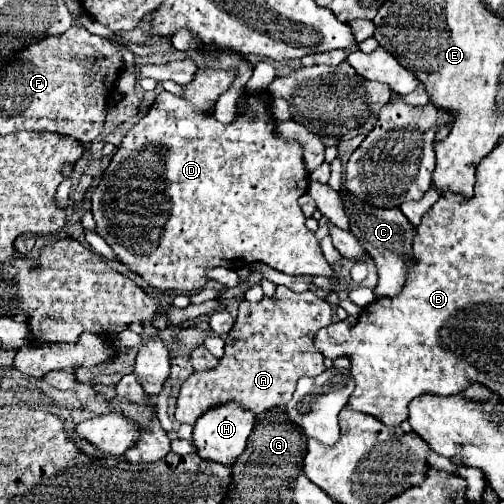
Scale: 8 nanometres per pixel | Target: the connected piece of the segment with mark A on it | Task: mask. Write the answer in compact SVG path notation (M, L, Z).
M277 286L275 294L265 296L261 302L241 300L235 326L225 338L225 356L215 368L193 372L181 384L175 418L195 424L205 410L225 402L237 402L255 414L285 406L301 376L317 376L325 370L325 358L313 346L313 338L317 330L333 322L331 318L331 304L317 298L311 290L297 294L285 286Z

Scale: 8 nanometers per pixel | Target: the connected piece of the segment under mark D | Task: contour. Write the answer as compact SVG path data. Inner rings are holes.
M203 50L203 54L205 54L205 68L199 68L195 78L183 86L183 96L175 96L163 90L153 102L153 106L147 110L147 114L127 132L119 150L111 158L111 164L107 166L97 190L91 196L91 202L93 202L91 210L97 224L97 232L115 250L115 254L127 268L137 272L149 286L159 288L159 290L173 290L173 292L185 292L185 294L195 292L195 290L201 290L207 282L205 268L223 266L223 268L239 270L241 264L245 262L247 266L253 262L265 262L271 268L277 268L285 274L313 274L313 276L327 276L329 280L335 280L335 270L325 262L319 242L313 236L313 232L305 228L305 216L297 202L309 188L309 172L303 160L303 144L299 140L287 140L277 132L279 124L273 118L273 96L269 92L245 92L247 108L237 108L235 120L231 124L221 124L213 116L213 106L217 98L231 88L235 80L235 68L239 64L251 64L251 62L243 54L229 54L229 50L221 50L221 54L209 54L209 50Z

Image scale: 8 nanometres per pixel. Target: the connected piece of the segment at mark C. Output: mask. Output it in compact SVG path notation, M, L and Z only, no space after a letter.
M345 202L347 216L351 220L351 232L357 236L357 240L363 244L363 248L373 258L377 272L379 272L379 284L373 290L377 298L393 298L395 294L401 294L405 286L405 278L409 276L409 266L413 266L413 238L415 238L415 226L403 216L399 208L371 208L361 202Z

